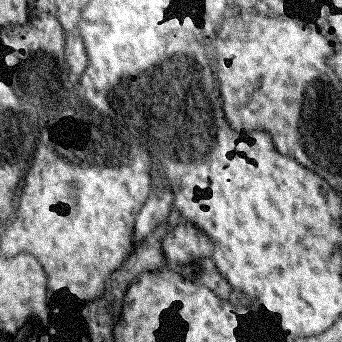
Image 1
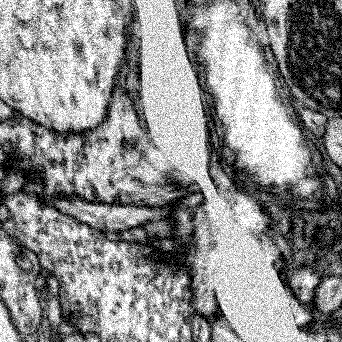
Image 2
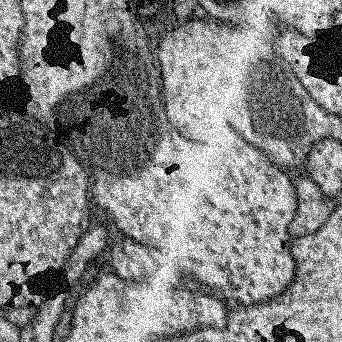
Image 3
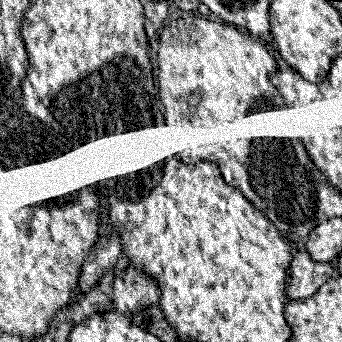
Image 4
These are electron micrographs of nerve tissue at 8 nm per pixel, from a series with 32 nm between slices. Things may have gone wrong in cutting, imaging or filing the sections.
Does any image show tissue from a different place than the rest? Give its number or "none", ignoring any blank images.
2

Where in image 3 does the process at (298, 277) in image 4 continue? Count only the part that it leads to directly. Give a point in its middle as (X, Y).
(314, 208)

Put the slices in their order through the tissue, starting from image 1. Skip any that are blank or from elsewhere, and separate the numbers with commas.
1, 4, 3

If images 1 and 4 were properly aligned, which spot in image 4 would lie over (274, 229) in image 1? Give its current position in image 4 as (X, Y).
(220, 266)

